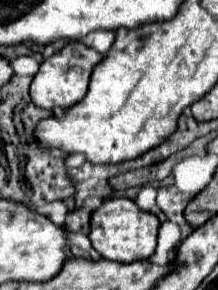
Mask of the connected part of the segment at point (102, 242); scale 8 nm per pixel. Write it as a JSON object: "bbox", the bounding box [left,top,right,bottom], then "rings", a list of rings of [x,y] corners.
{"bbox":[89,198,159,264],"rings":[[[105,198],[103,204],[91,214],[89,240],[103,258],[129,264],[129,262],[145,260],[153,256],[155,246],[157,246],[157,230],[159,230],[157,216],[151,212],[143,212],[133,200]]]}

